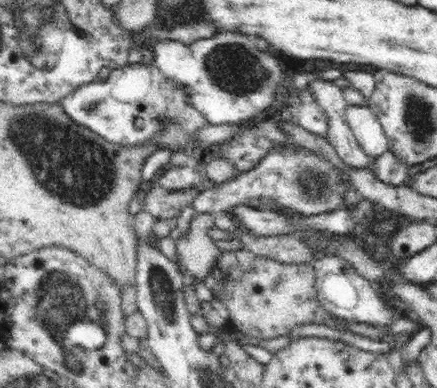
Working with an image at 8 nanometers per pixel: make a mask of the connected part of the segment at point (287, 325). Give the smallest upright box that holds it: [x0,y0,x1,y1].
[215,257,348,340]

